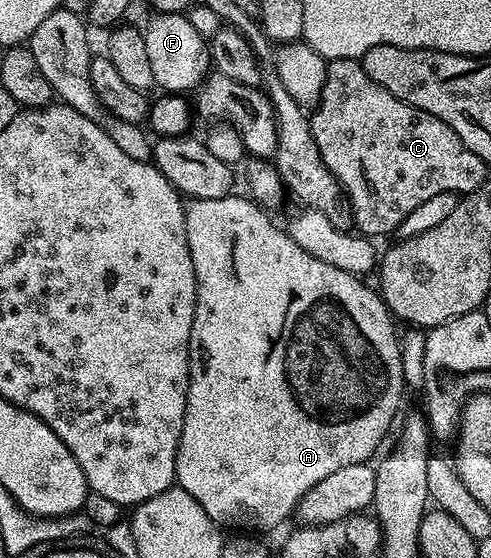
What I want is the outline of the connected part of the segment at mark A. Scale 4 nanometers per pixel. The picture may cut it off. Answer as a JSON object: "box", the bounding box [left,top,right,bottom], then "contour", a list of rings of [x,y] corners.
{"box":[174,194,404,534],"contour":[[[231,194],[224,198],[208,198],[207,200],[190,200],[185,205],[186,210],[186,237],[188,238],[188,250],[192,254],[192,266],[196,274],[196,310],[192,318],[192,334],[190,335],[190,381],[188,382],[188,398],[186,399],[186,409],[184,410],[184,426],[180,430],[180,442],[176,450],[176,470],[174,471],[174,479],[177,487],[183,488],[188,494],[196,498],[200,506],[211,518],[212,522],[221,526],[223,529],[236,528],[232,530],[245,530],[250,534],[262,534],[269,528],[278,528],[286,519],[293,517],[298,510],[300,498],[304,498],[308,494],[308,490],[312,490],[312,486],[316,486],[316,482],[328,478],[328,474],[340,470],[340,466],[352,466],[353,464],[365,464],[371,459],[370,455],[377,450],[382,444],[382,439],[390,432],[390,427],[394,424],[394,415],[398,412],[398,407],[402,404],[402,392],[404,393],[404,385],[401,374],[401,350],[399,333],[394,333],[396,321],[390,314],[389,308],[382,301],[381,295],[373,287],[369,288],[365,284],[366,280],[359,278],[352,273],[346,273],[344,270],[337,269],[336,266],[328,265],[326,262],[312,257],[304,250],[298,247],[291,238],[281,229],[270,221],[271,213],[262,205],[254,203],[253,200],[245,195],[237,196]]]}

